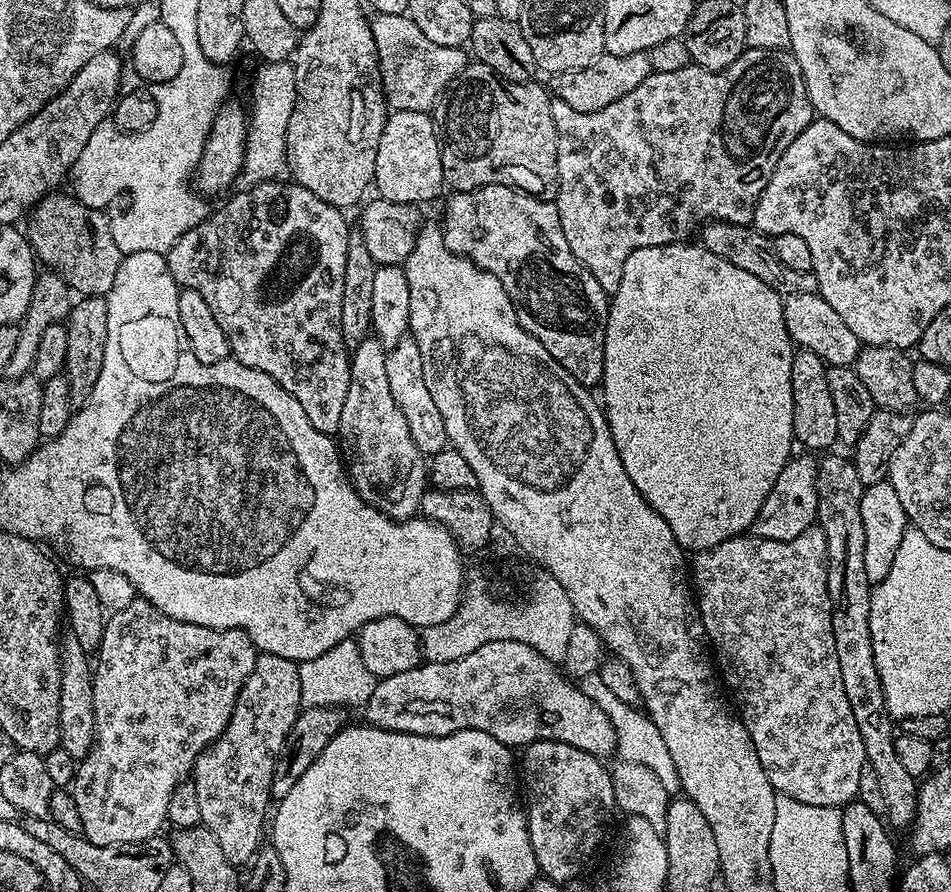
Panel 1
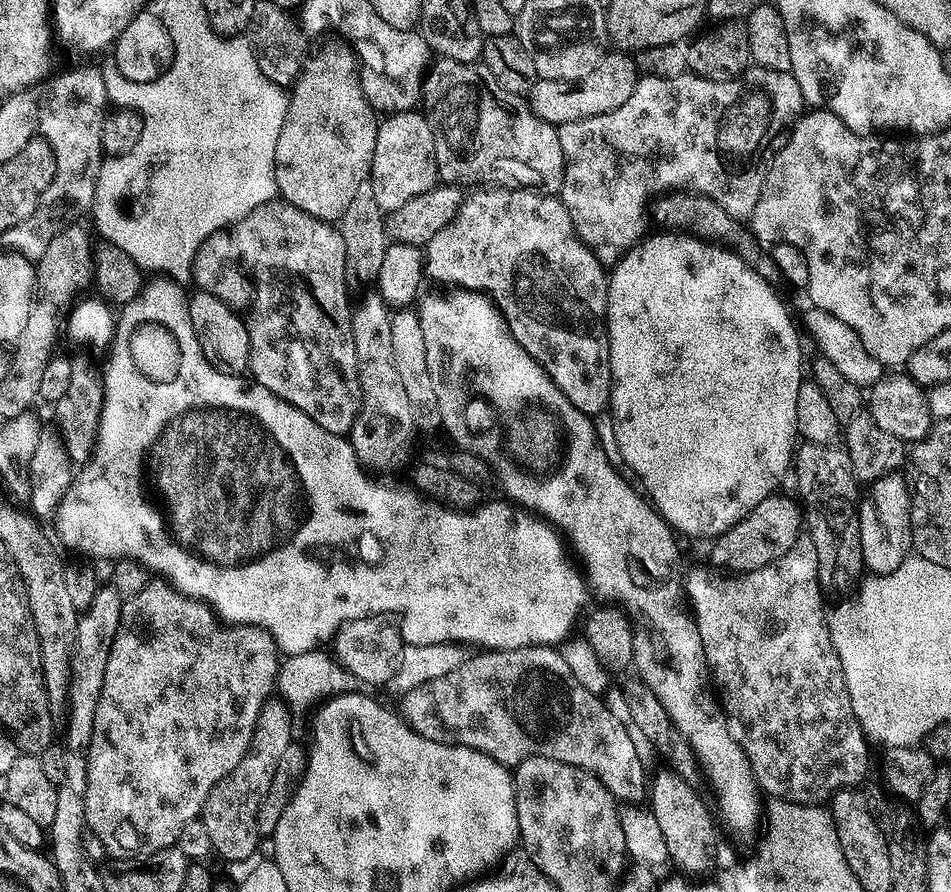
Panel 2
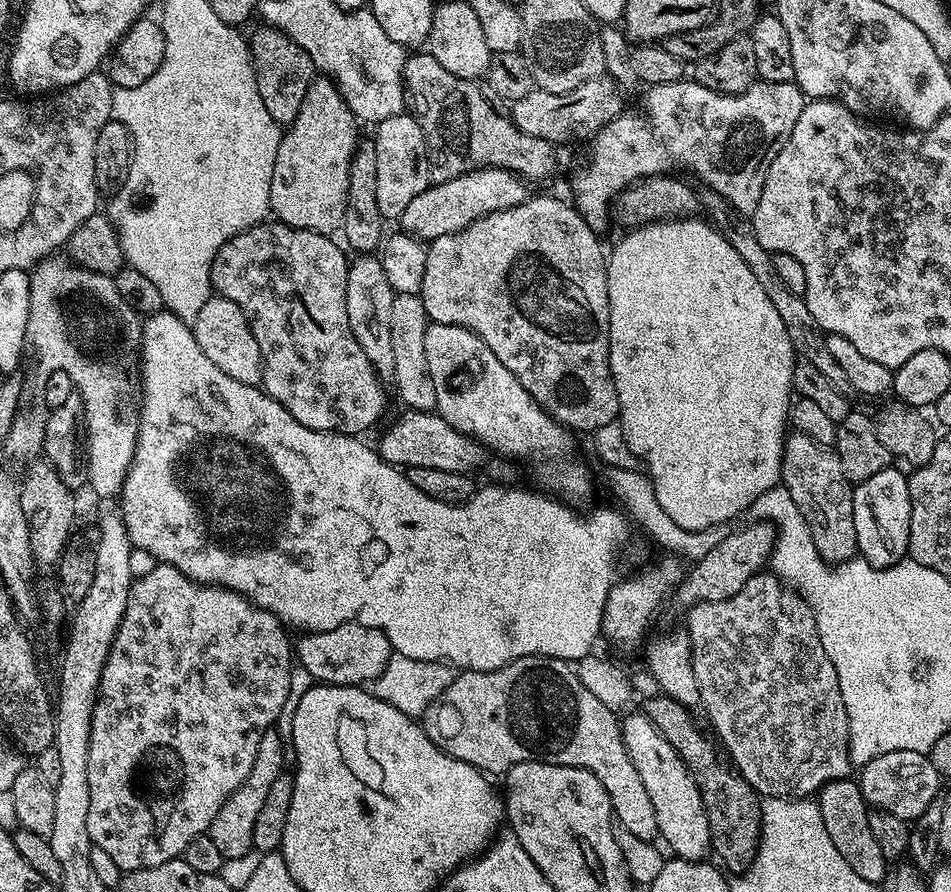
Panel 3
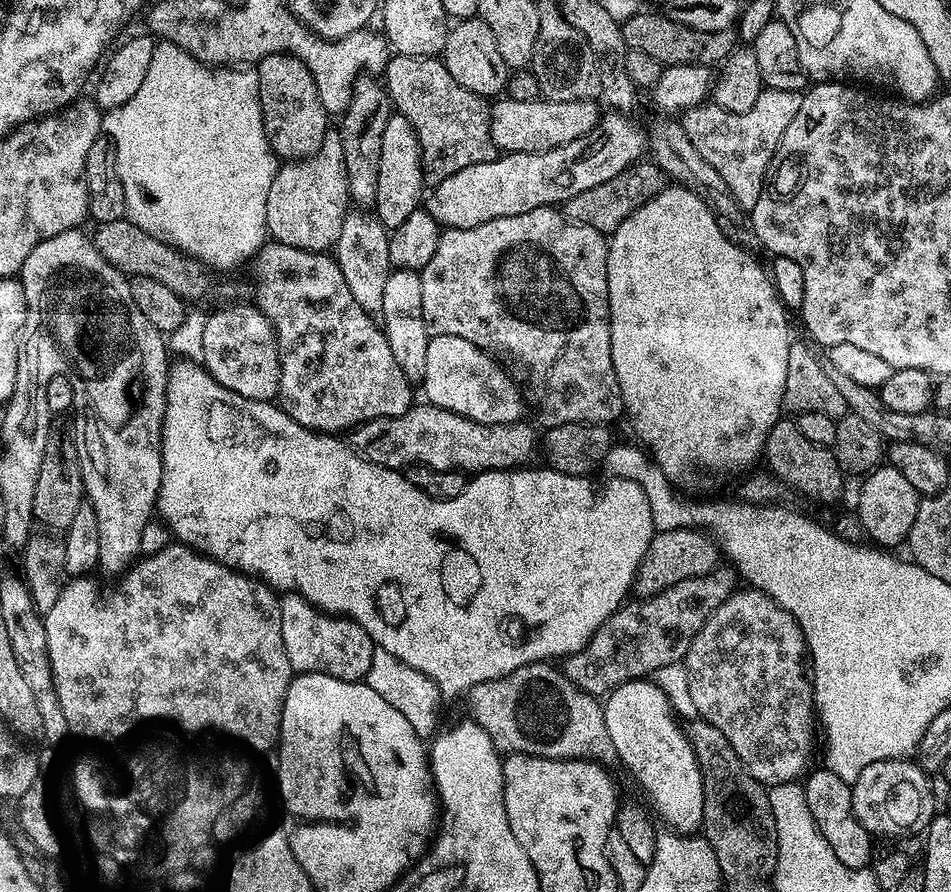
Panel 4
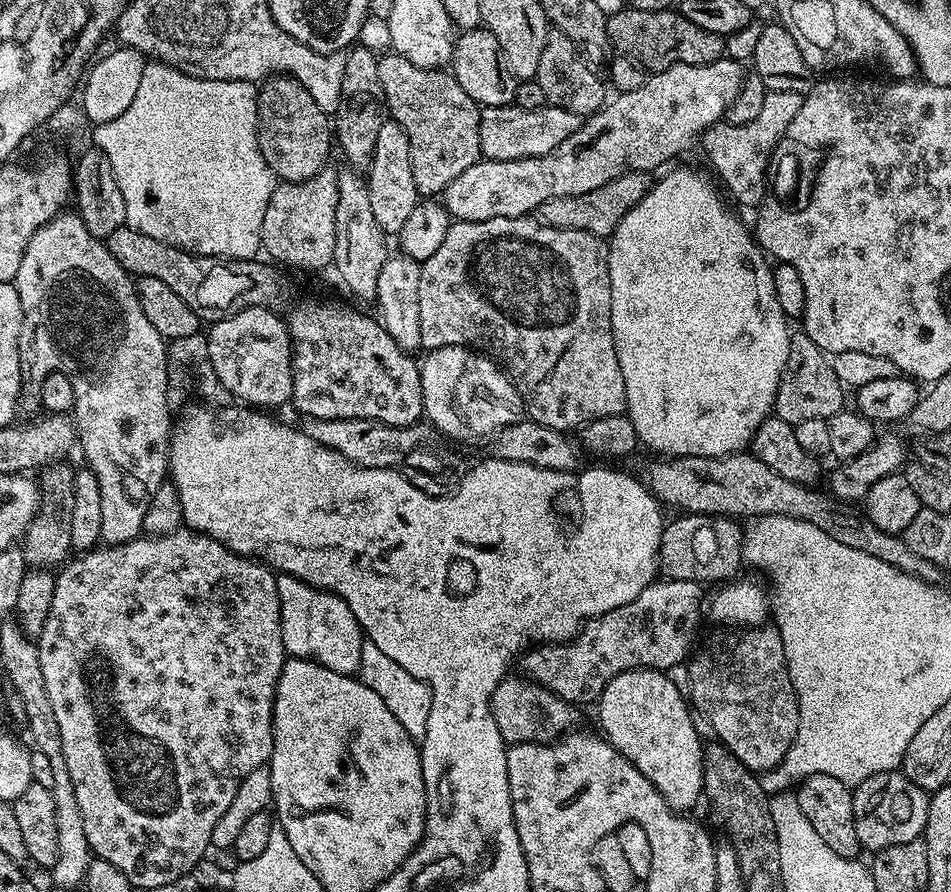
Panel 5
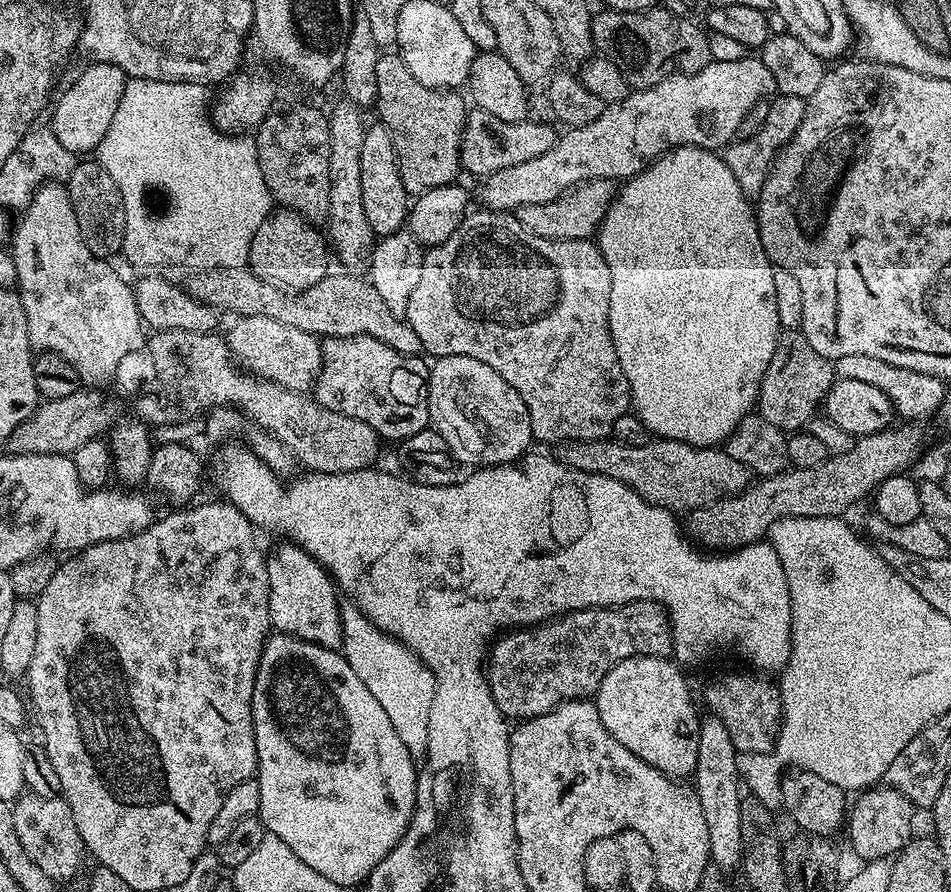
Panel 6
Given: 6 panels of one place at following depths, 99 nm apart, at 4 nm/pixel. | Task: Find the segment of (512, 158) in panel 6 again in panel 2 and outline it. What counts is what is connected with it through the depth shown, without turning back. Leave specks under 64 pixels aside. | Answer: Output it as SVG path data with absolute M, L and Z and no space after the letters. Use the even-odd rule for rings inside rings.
M606 54L590 74L581 80L541 80L533 82L526 99L531 104L534 114L554 125L574 122L582 118L590 118L598 114L606 114L610 110L618 110L630 94L634 94L634 86L638 79L635 59L628 54Z

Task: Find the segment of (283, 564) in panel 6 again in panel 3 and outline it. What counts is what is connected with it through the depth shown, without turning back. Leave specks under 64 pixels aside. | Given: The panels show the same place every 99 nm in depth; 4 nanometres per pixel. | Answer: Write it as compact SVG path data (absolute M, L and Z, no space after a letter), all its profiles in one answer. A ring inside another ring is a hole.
M351 622L334 626L334 630L310 632L299 638L301 640L294 644L295 659L299 667L312 675L313 681L321 684L367 685L382 674L386 662L394 655L382 629Z

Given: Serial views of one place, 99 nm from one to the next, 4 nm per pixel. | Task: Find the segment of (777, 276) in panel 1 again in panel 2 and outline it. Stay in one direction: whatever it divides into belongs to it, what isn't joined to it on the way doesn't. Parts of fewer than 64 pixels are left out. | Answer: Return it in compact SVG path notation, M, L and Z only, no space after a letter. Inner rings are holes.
M672 192L655 201L652 216L655 223L657 220L665 229L682 232L685 236L697 236L699 240L707 240L709 244L719 244L720 247L727 248L756 272L776 272L771 251L766 250L765 245L756 239L751 227L743 220L728 216L726 210L722 210L722 206L718 206L718 202L710 198L698 196L695 192Z

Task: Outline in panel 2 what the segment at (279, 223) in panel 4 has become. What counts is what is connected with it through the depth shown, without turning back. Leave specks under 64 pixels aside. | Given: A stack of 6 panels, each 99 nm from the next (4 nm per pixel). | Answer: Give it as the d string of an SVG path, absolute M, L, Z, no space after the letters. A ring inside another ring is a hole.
M347 43L328 44L325 48L320 48L316 53L309 55L303 66L300 68L300 75L296 77L290 88L288 98L288 109L286 118L282 122L282 130L276 133L278 150L274 150L274 162L276 163L276 190L279 199L288 200L300 210L306 210L308 214L329 222L339 221L342 210L346 210L346 205L354 199L354 194L358 194L358 186L362 186L372 175L372 155L374 154L374 142L376 141L376 130L378 127L377 113L370 106L366 94L360 85L360 70L355 52Z

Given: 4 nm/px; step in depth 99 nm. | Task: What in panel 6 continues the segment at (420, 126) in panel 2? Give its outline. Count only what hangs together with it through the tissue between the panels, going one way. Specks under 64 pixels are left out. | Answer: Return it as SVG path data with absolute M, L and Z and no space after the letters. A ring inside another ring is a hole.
M379 122L373 124L373 128L372 125L365 127L362 138L362 207L366 210L366 222L370 222L370 230L377 237L382 237L405 227L410 197L406 186L402 186L392 131Z

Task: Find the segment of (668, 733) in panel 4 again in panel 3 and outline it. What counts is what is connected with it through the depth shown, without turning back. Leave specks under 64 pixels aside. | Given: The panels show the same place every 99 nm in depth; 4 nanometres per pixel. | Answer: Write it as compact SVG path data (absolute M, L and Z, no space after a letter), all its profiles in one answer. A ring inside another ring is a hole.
M643 711L631 712L622 720L624 745L630 754L630 762L634 762L642 778L642 786L646 786L650 803L654 805L659 839L668 843L673 857L703 861L712 852L712 839L710 822L706 822L706 810L702 806L702 794L698 794L698 786L694 778L690 778L690 770L686 770L682 758L678 758L678 750L674 750L674 746L662 738L654 722L650 722Z

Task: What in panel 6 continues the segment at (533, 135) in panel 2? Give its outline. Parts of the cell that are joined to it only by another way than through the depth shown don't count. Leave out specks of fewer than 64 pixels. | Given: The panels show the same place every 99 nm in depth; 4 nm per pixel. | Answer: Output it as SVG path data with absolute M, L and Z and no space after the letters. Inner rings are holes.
M399 54L380 55L374 79L378 88L374 112L380 115L377 116L379 123L392 131L402 186L406 186L409 197L415 198L426 190L453 183L457 179L456 175L462 172L460 143L466 107L461 93L422 86L414 74L406 70Z

